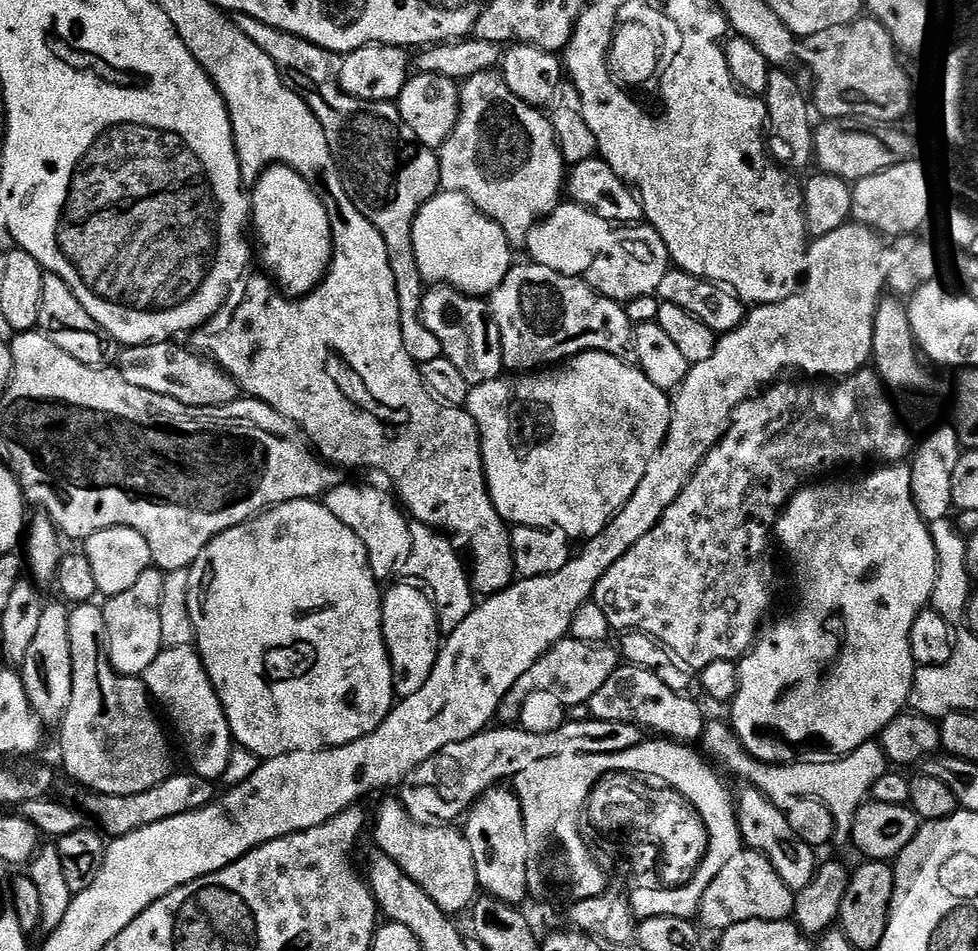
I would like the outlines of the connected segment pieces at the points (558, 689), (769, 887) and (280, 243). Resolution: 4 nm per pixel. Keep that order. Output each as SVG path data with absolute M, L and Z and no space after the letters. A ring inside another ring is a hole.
M571 638L559 640L545 656L538 658L522 678L506 694L506 698L500 704L499 719L504 722L516 722L520 718L520 708L524 699L531 692L549 692L554 694L565 706L575 704L587 704L598 694L598 689L610 679L616 668L621 667L622 657L611 643L605 642L599 646L578 642Z
M741 850L722 867L722 872L715 876L702 894L698 920L705 929L713 928L716 934L738 922L751 920L788 920L796 907L794 893L778 878L778 870L761 852Z
M272 165L253 185L250 214L264 248L264 262L279 289L291 299L308 296L324 279L332 258L329 215L313 188L293 168Z

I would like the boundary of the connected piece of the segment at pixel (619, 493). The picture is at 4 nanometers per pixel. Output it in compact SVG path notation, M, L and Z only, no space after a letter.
M581 352L580 355L565 360L551 370L540 370L535 374L520 374L515 378L499 378L473 387L468 394L466 411L474 418L480 435L480 453L484 463L484 477L488 483L488 493L498 510L498 514L509 525L521 528L557 528L566 530L569 538L591 538L599 534L613 516L619 512L638 490L638 482L642 482L642 474L646 474L646 466L650 458L664 445L668 437L668 427L672 421L672 401L669 393L662 391L646 374L641 372L635 363L627 359L612 356L608 352Z

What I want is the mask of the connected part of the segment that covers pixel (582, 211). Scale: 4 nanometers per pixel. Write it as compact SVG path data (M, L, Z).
M562 202L551 214L530 230L526 249L531 263L541 264L558 274L583 277L590 270L594 258L602 252L613 225L580 204Z

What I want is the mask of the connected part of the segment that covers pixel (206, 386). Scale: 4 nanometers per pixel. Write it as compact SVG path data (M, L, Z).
M180 342L125 347L118 357L118 371L130 386L139 386L141 390L174 398L191 408L223 409L223 404L238 396L236 382L219 364L196 352L183 348Z

